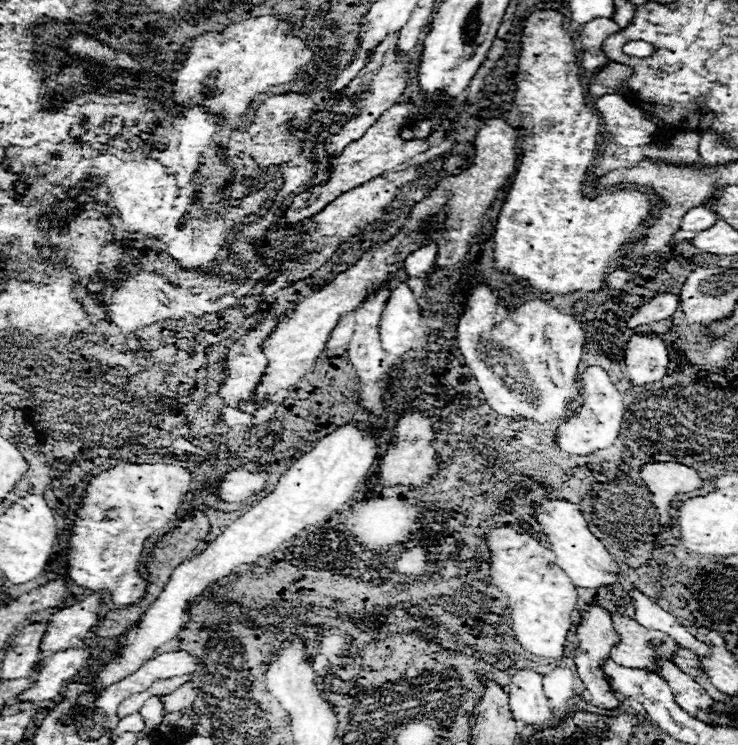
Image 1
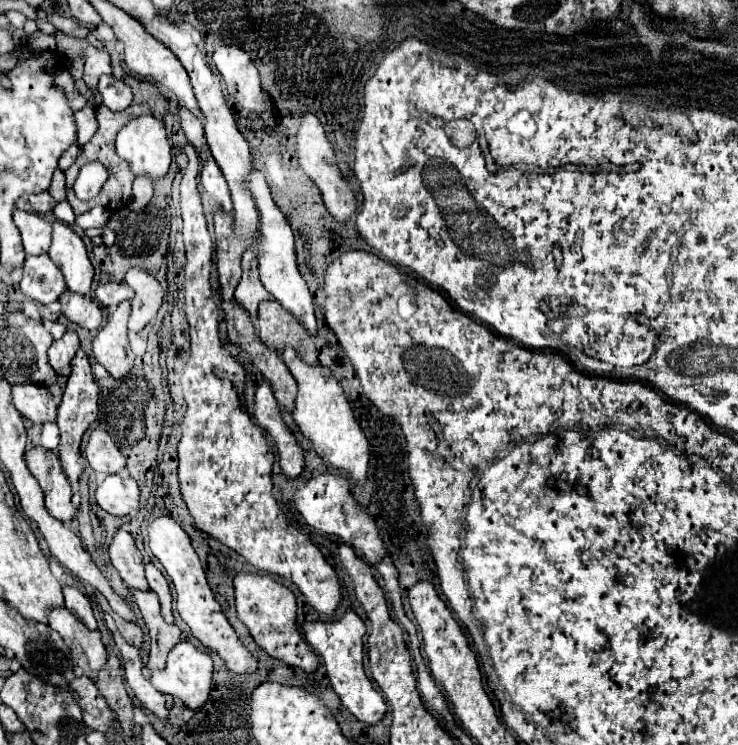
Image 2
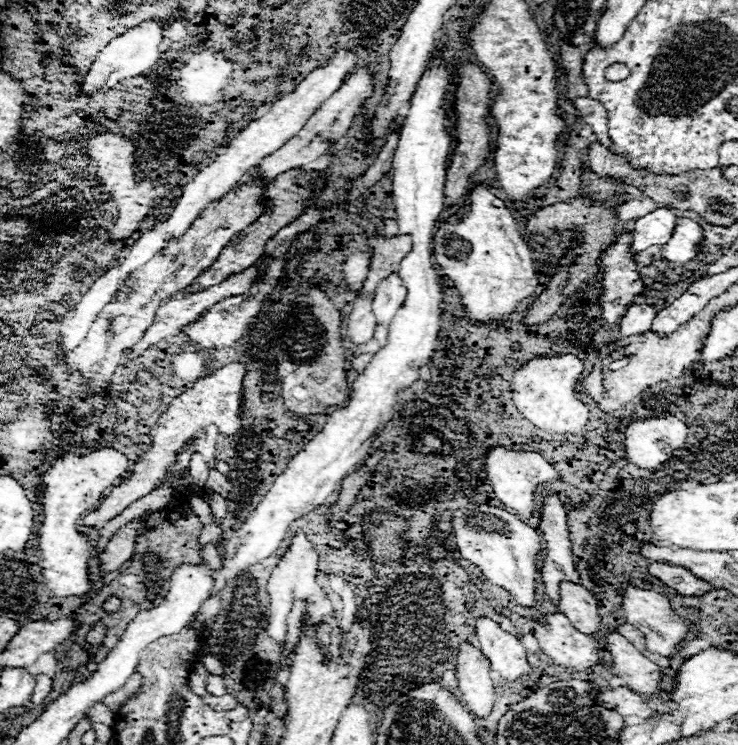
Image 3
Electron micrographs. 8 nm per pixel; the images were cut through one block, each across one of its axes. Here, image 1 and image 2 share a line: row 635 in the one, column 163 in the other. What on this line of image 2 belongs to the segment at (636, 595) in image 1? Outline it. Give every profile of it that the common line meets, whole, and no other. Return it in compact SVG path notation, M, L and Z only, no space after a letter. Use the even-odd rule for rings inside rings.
M182 640L170 650L166 666L152 672L150 682L154 684L156 690L170 694L176 700L182 700L188 708L196 710L208 700L208 694L212 688L212 658L206 652L198 650L192 642Z

